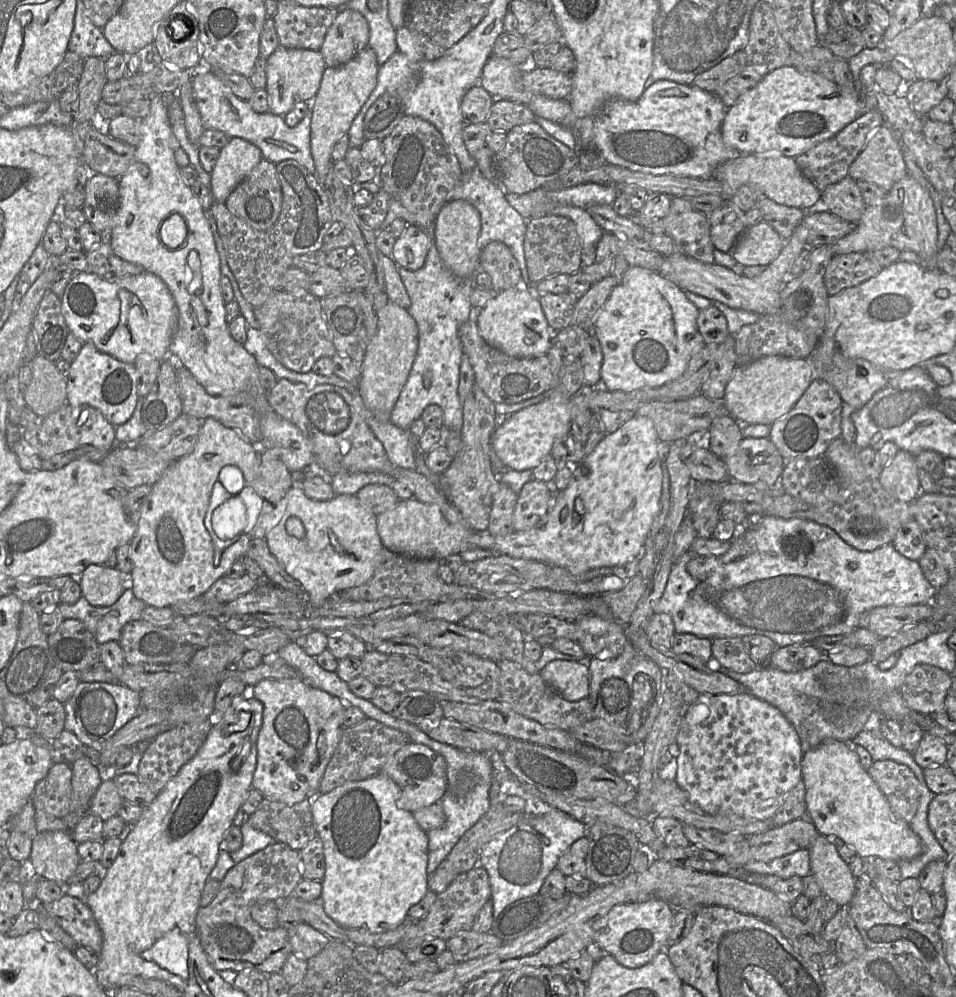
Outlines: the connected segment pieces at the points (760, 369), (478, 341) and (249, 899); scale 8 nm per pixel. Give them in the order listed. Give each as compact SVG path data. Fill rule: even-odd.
M775 355L736 366L724 393L728 416L738 423L771 425L791 410L812 380L813 372L806 359Z
M468 320L459 329L462 351L468 357L476 384L495 404L514 404L539 396L553 387L547 354L533 358L514 358L491 345L480 335L477 323Z
M276 842L245 858L232 867L220 882L220 889L213 901L200 907L196 914L196 927L201 946L212 967L217 971L233 970L241 972L253 969L264 974L280 973L287 959L292 954L288 931L282 927L274 930L261 928L251 917L251 907L258 901L272 900L278 905L290 895L303 879L299 851L287 844Z

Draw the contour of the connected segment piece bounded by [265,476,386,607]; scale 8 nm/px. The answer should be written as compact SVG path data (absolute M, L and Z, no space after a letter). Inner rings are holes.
M295 476L295 485L287 493L286 510L279 523L265 537L270 552L283 565L286 572L297 580L304 592L304 597L312 607L319 607L328 598L351 587L367 582L374 574L386 549L377 532L377 515L363 507L356 495L335 495L328 501L317 501L307 497L300 486L300 479ZM290 517L298 517L304 527L305 536L301 539L287 533L286 522Z

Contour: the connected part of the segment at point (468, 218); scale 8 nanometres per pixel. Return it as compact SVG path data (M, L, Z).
M465 200L451 201L439 213L435 223L435 245L444 265L455 276L467 279L478 271L482 252L479 247L480 231L480 213Z

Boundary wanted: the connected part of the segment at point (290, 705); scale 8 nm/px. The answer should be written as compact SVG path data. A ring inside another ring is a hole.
M301 678L265 679L253 686L254 698L263 704L263 722L257 738L257 765L252 788L264 798L286 805L297 804L309 796L317 796L325 772L343 731L343 718L348 706L339 698L316 689Z

